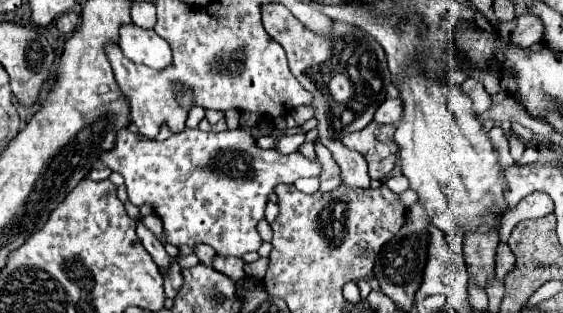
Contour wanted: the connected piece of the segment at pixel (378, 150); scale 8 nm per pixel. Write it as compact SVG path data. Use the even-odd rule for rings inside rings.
M371 121L365 129L345 135L345 147L361 153L369 165L371 179L385 179L397 161L397 145L393 141L395 125L379 125Z

